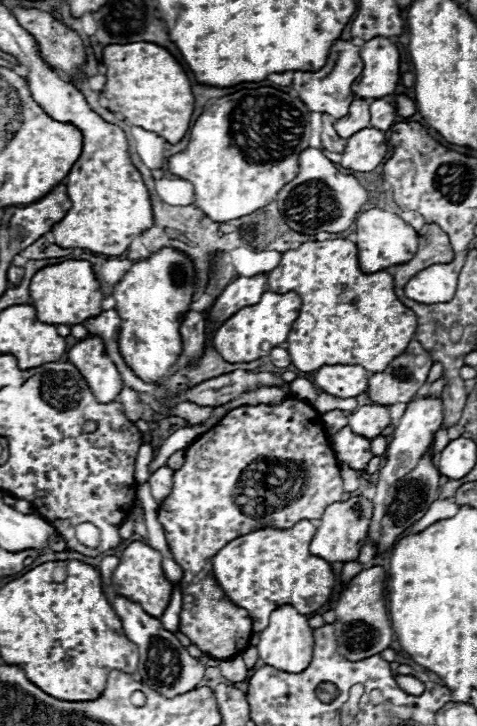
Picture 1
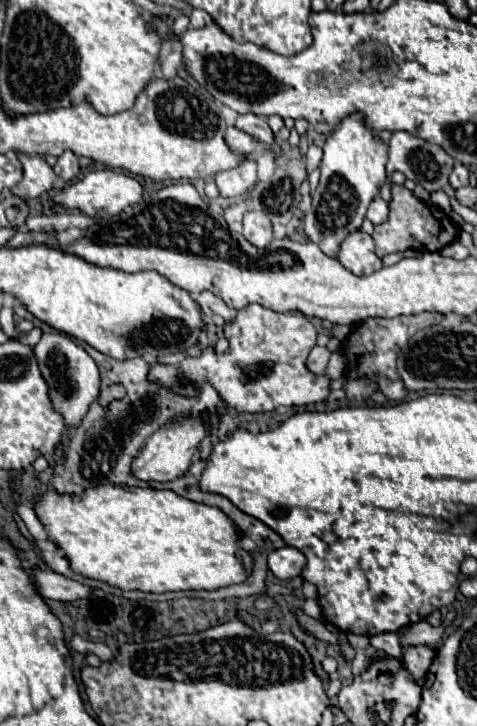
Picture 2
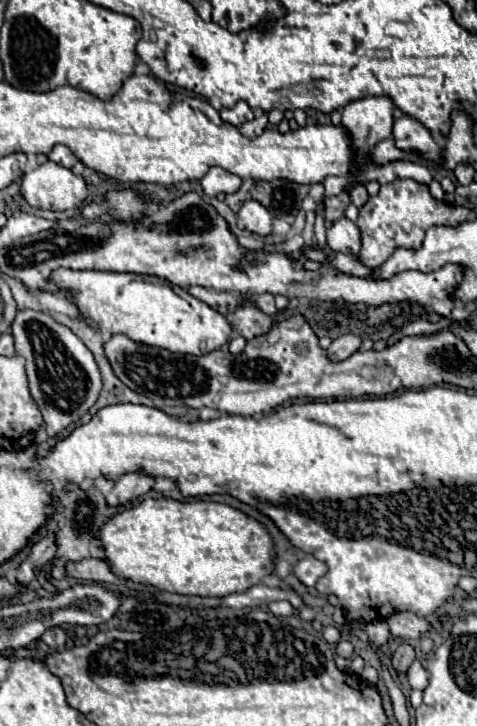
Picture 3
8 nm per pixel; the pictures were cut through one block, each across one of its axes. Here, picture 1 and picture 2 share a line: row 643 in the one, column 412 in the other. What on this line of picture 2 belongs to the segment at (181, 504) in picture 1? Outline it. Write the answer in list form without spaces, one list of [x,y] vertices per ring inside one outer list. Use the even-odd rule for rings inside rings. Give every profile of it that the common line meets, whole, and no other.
[[[392,182],[392,198],[388,206],[390,206],[388,220],[382,224],[376,224],[372,232],[374,252],[378,254],[378,258],[392,252],[406,252],[408,248],[420,250],[420,252],[426,252],[426,250],[440,252],[444,246],[452,244],[458,238],[458,226],[448,216],[444,216],[440,208],[436,208],[434,204],[426,206],[426,202],[418,200],[414,192],[402,184]],[[444,232],[446,232],[446,244],[444,244]]]

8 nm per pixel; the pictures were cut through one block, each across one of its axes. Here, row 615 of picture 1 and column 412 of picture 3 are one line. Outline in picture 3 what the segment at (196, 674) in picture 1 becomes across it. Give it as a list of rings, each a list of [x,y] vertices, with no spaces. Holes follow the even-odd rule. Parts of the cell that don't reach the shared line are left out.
[[[402,116],[394,122],[392,136],[402,150],[418,150],[420,156],[430,162],[434,168],[442,162],[442,150],[438,142],[432,138],[430,130],[426,130],[416,118]]]

